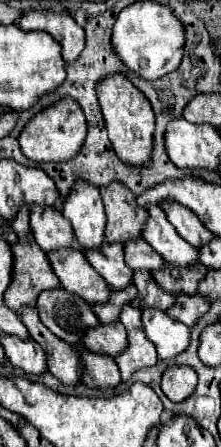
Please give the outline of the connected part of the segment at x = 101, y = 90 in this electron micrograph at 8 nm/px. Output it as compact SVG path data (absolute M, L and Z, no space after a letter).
M110 75L98 85L98 97L102 115L106 121L108 137L116 155L134 167L146 167L152 163L152 143L154 143L154 111L148 99L122 75Z

